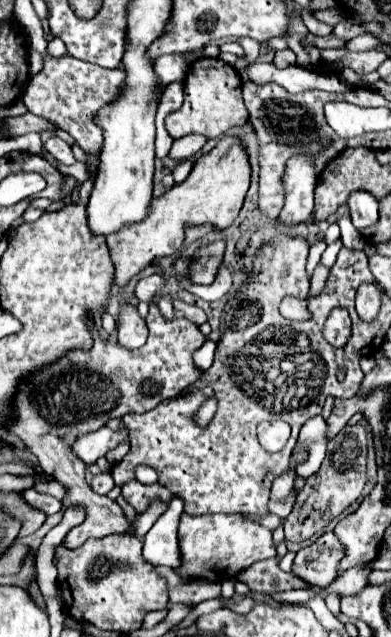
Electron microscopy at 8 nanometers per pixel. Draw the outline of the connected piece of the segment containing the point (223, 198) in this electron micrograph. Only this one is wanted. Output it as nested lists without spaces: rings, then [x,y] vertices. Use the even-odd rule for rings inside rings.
[[[224,137],[216,147],[204,153],[190,171],[188,179],[180,185],[174,185],[162,197],[154,197],[148,215],[140,223],[132,223],[106,237],[108,249],[116,267],[116,279],[124,287],[136,273],[152,263],[154,257],[178,253],[184,243],[184,225],[210,223],[214,227],[226,229],[238,217],[246,191],[250,187],[250,161],[242,141],[236,137]]]

